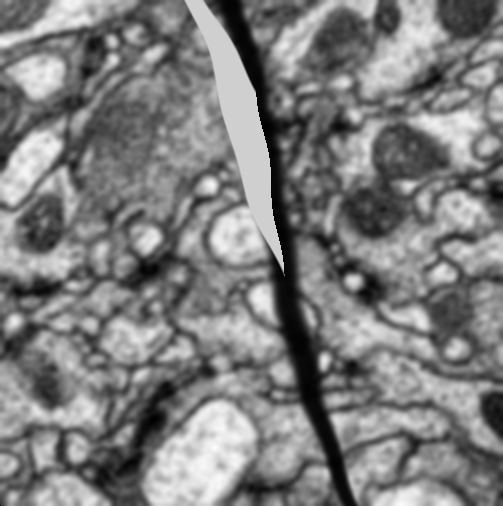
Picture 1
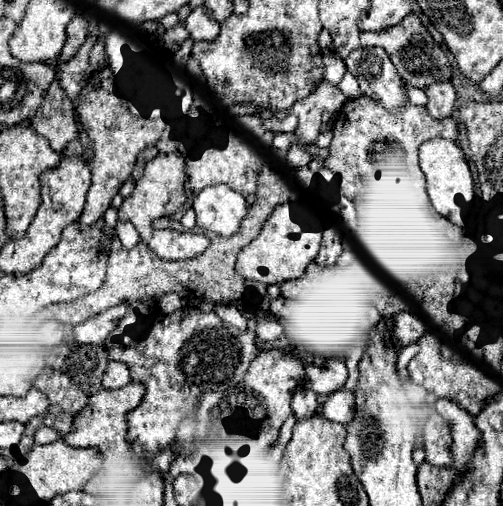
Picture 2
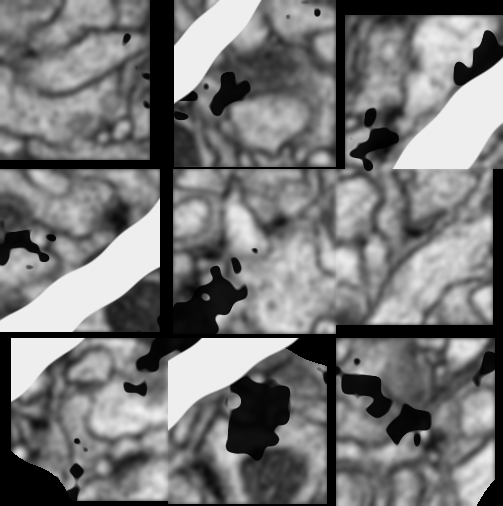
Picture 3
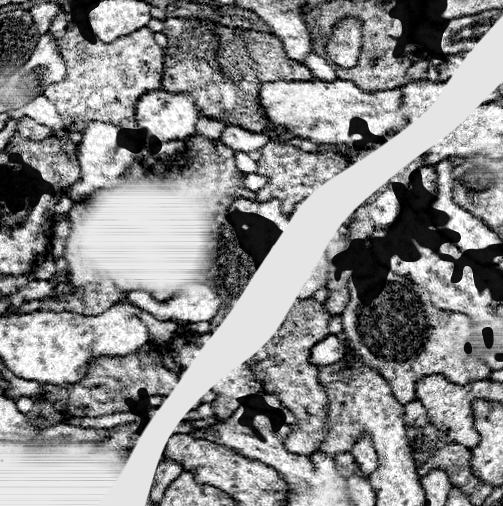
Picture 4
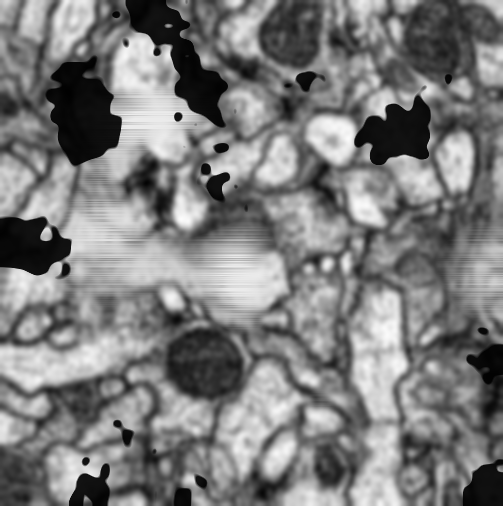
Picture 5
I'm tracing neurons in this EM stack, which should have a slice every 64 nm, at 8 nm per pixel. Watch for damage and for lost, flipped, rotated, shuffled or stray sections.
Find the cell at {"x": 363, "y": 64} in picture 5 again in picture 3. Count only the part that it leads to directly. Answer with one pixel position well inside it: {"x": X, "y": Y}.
{"x": 293, "y": 201}

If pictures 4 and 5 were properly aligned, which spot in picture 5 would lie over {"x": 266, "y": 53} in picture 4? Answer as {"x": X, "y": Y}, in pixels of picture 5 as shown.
{"x": 428, "y": 299}

